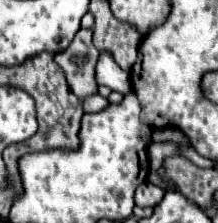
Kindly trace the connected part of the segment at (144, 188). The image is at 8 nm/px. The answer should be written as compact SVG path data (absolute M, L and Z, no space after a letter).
M145 181L145 183L141 183L141 185L137 187L137 191L135 191L135 203L137 203L139 207L155 207L155 205L161 201L163 195L165 195L163 189L159 189L157 185Z

